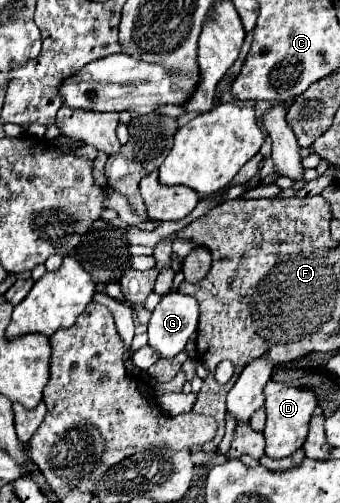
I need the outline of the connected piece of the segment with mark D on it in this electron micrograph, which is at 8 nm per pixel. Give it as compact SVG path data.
M270 380L264 386L264 408L266 408L266 428L264 428L264 438L266 438L266 456L270 458L286 458L292 456L296 450L302 448L306 434L308 434L308 420L316 408L316 396L312 390L302 390L294 386L286 386L282 382Z

